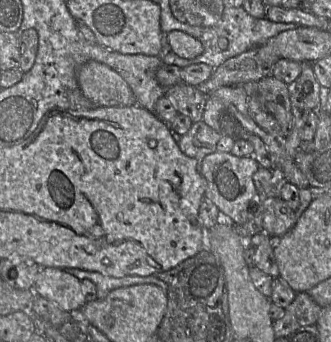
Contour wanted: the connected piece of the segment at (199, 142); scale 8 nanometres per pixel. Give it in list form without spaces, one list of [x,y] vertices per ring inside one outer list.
[[[203,121],[193,122],[190,130],[182,135],[178,146],[185,155],[196,159],[197,171],[202,174],[203,159],[217,151],[216,146],[222,136]]]

